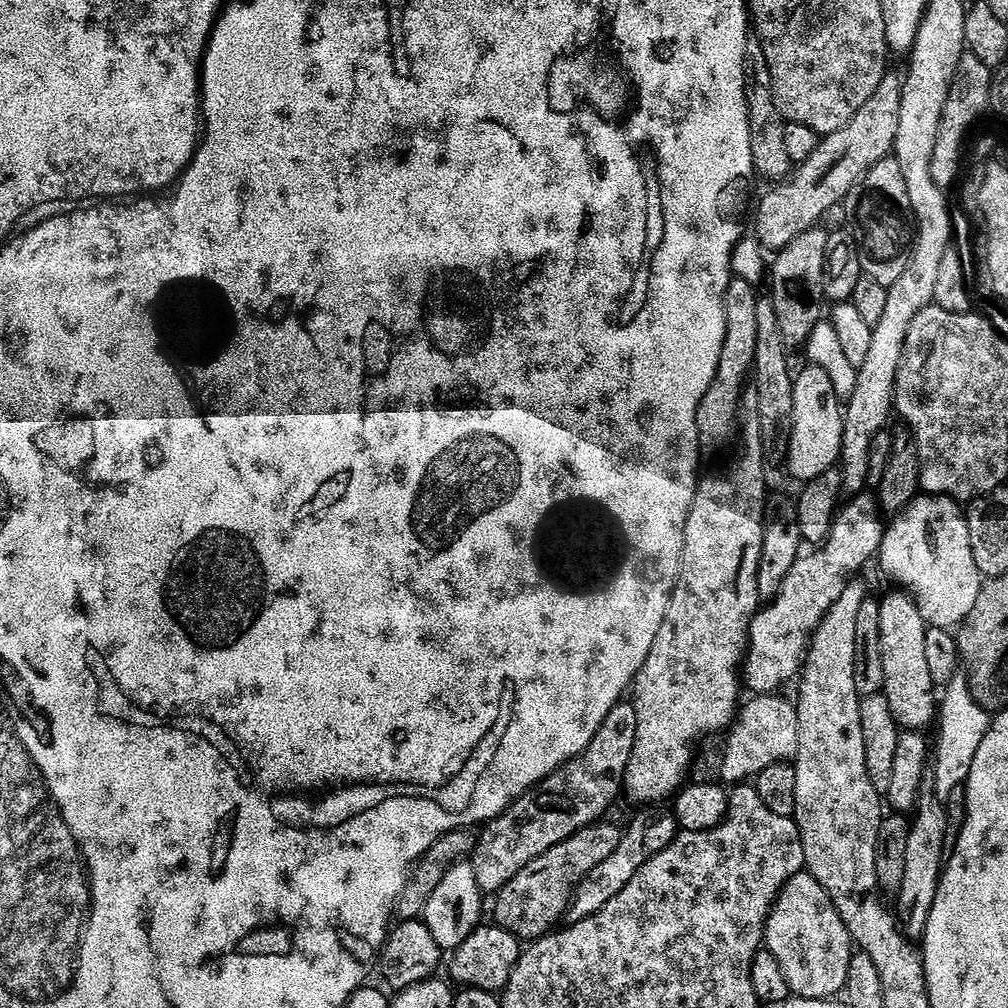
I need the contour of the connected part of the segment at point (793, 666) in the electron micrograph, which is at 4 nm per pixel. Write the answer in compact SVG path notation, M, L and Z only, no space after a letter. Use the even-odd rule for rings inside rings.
M865 490L851 497L837 511L827 540L815 549L816 556L801 555L794 566L790 566L790 574L786 574L780 593L752 619L748 631L749 649L742 666L742 680L749 693L758 696L779 693L783 684L792 679L793 683L801 675L817 626L834 602L842 598L842 590L846 590L848 583L857 579L871 560L873 563L879 557L886 516L879 499L870 493Z

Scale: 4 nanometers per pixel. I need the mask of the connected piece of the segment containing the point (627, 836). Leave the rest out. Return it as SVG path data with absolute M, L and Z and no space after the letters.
M660 810L637 811L640 813L629 822L628 829L626 827L623 829L618 842L618 850L614 850L614 854L610 854L610 858L606 858L606 862L594 866L594 870L590 870L590 874L586 874L586 878L582 878L568 909L566 917L568 924L577 924L598 914L598 910L602 910L602 906L606 906L606 902L618 898L618 894L622 894L622 890L626 890L630 878L634 878L634 874L638 874L638 870L642 870L642 866L646 866L646 862L650 862L650 858L654 858L676 841L678 825L675 815L671 811L656 811Z

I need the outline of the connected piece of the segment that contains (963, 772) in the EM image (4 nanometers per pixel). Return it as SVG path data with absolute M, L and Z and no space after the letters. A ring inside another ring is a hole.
M957 674L943 689L942 699L938 704L938 728L940 737L934 740L934 763L930 768L932 789L937 796L944 798L954 786L967 785L970 766L978 755L978 746L986 738L990 727L990 713L973 701L968 692L968 677Z

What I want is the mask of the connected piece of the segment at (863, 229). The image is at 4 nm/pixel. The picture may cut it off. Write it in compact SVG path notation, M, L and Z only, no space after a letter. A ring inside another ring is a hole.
M889 154L869 169L850 190L842 203L847 227L860 248L860 270L885 288L894 286L906 266L910 266L912 249L916 247L916 215L906 194L906 178L895 155Z

